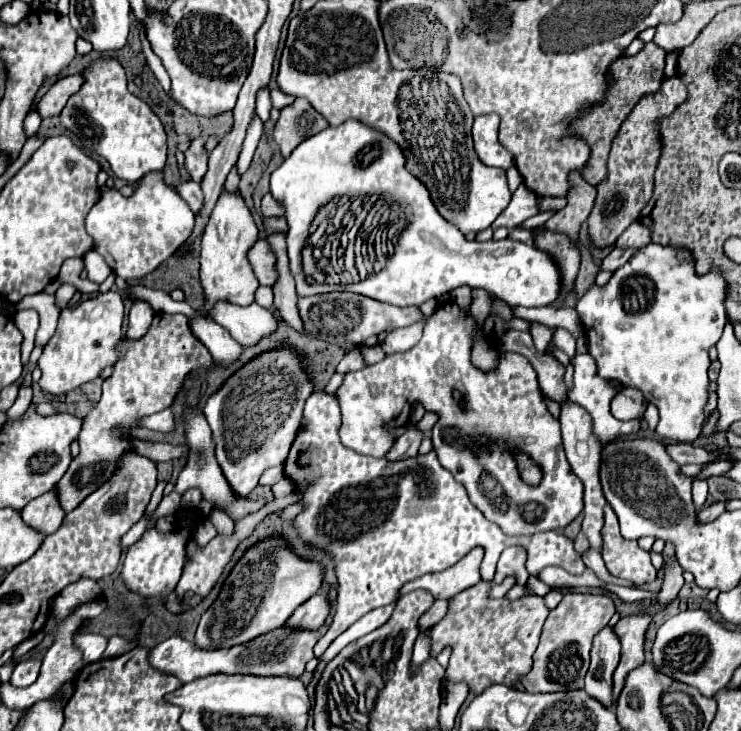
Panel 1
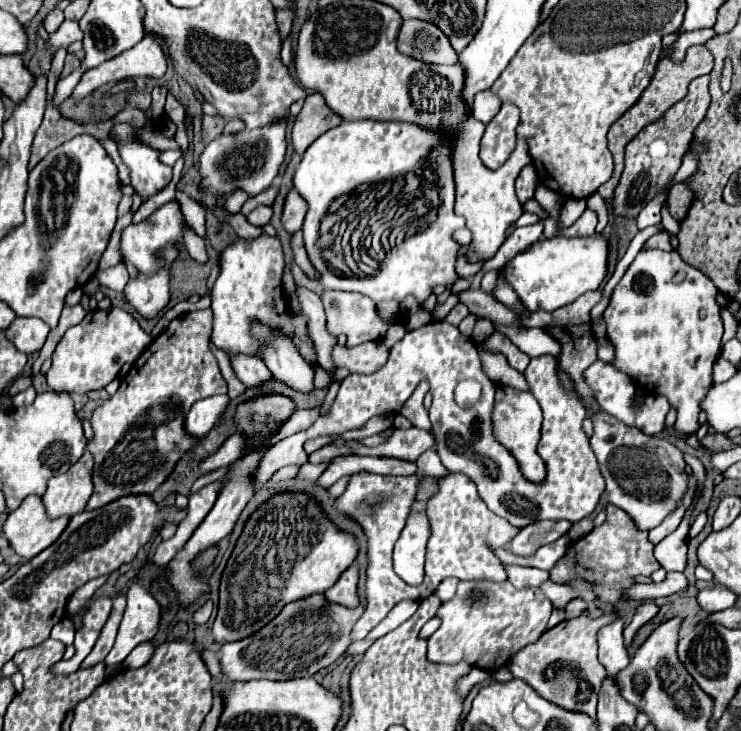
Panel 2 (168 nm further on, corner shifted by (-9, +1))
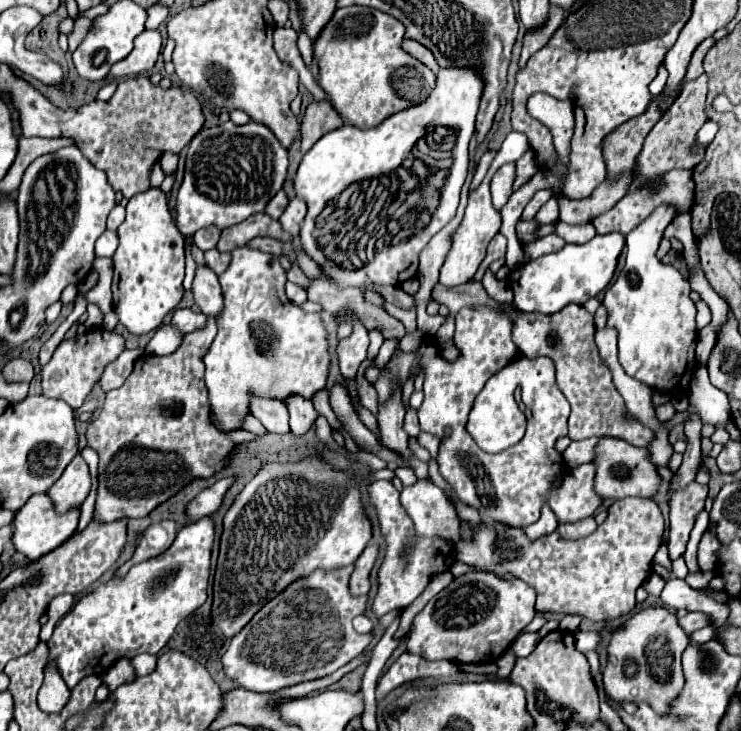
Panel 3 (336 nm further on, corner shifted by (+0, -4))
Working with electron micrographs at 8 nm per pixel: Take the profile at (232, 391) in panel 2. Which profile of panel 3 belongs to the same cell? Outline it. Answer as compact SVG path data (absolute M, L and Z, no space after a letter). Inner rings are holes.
M251 414L247 415L244 422L245 423L243 423L243 429L255 435L261 436L267 432L261 422L257 418L253 417L253 415Z

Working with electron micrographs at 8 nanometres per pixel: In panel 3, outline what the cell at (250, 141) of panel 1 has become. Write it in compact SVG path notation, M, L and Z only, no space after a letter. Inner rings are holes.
M208 226L208 228L202 228L194 234L194 244L200 248L200 250L210 250L210 248L216 248L218 244L218 238L220 238L220 228L218 226Z

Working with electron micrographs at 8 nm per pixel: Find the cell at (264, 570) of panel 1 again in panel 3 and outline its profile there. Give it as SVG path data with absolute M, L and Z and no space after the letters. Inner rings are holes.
M316 456L296 464L266 464L236 496L224 516L224 532L214 576L212 624L218 626L226 638L236 636L268 600L278 596L278 592L284 592L294 580L310 576L310 572L318 568L328 572L354 564L370 536L372 528L362 512L360 492L348 474L324 464Z

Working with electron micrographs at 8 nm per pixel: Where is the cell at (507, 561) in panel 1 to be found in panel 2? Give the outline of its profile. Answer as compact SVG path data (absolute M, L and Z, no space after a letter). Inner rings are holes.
M563 519L561 521L535 521L523 527L519 535L515 535L515 539L511 541L511 551L515 555L533 555L533 551L537 551L539 547L553 543L555 539L565 535L569 527L571 523Z

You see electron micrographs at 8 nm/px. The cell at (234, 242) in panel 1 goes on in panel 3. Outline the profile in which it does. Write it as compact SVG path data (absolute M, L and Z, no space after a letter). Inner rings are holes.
M234 248L230 254L232 254L230 266L220 276L224 306L222 312L216 316L218 334L204 356L210 410L220 430L240 428L242 418L248 414L248 392L272 398L286 398L288 394L302 394L310 398L316 390L326 386L330 368L326 330L320 322L320 316L302 312L286 298L284 294L286 270L280 266L276 256L250 252L248 248Z

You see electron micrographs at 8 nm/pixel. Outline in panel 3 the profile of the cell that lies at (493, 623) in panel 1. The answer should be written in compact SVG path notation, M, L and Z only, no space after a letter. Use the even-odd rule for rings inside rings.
M468 572L454 578L448 588L436 594L412 620L408 650L430 662L452 660L462 664L496 662L514 638L536 616L536 594L522 580L504 580L494 572Z

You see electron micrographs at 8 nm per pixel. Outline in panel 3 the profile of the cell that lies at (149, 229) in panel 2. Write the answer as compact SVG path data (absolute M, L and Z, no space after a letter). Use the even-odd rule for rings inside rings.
M196 264L196 276L192 282L192 296L202 314L216 316L222 308L222 292L218 284L218 276L202 264Z

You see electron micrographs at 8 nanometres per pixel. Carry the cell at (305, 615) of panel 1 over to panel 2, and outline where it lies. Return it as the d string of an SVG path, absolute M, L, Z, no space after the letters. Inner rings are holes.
M351 565L341 577L339 581L325 591L325 595L329 599L333 599L335 603L343 603L347 607L355 607L359 605L359 593L357 593L357 581L359 581L359 567Z

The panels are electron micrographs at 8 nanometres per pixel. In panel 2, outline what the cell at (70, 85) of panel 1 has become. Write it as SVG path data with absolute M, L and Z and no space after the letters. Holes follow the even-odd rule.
M145 35L135 47L87 71L87 75L83 75L83 79L75 87L73 99L83 99L97 87L111 81L123 81L133 77L159 79L165 73L165 69L167 69L167 59L159 41L153 35Z

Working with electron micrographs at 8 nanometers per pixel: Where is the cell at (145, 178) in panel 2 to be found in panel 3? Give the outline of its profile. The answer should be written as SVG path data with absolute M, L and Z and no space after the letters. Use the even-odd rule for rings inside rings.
M148 188L132 196L126 206L126 220L118 228L118 250L114 252L114 312L132 334L156 330L164 316L176 308L184 288L184 236L174 228L162 188Z

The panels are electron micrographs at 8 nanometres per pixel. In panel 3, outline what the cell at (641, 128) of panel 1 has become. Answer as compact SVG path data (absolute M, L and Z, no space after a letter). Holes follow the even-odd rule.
M702 74L700 78L686 82L680 96L674 100L674 104L668 108L668 112L660 118L660 122L650 130L646 136L646 142L642 146L642 152L638 154L634 162L634 184L632 188L638 188L674 168L694 168L704 154L690 154L690 146L694 144L696 132L702 128L702 124L708 120L704 106L706 106L706 92L708 92L708 76Z

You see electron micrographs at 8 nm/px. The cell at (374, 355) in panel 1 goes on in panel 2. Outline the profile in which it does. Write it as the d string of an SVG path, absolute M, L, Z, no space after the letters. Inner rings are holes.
M369 341L353 349L345 349L337 345L333 351L335 365L345 367L351 373L375 373L387 363L387 357L389 357L389 349L381 341Z

